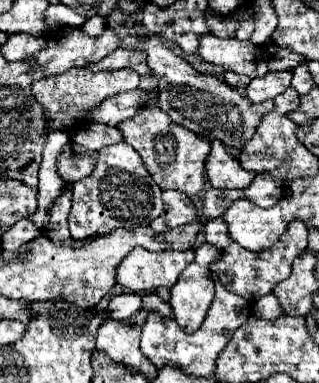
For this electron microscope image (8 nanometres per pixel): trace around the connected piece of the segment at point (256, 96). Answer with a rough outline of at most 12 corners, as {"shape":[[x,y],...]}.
{"shape":[[268,72],[248,84],[250,102],[274,98],[290,86],[292,72]]}

